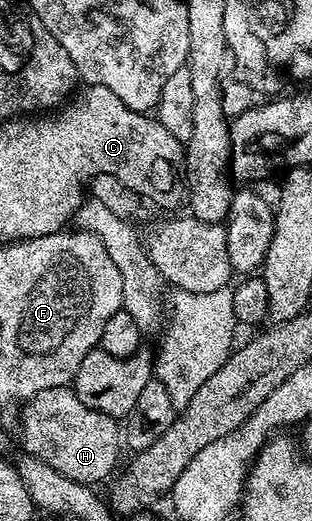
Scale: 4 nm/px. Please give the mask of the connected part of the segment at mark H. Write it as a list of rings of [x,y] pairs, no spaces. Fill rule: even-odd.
[[[66,385],[49,387],[33,395],[22,409],[19,433],[32,458],[48,464],[61,475],[90,487],[98,486],[98,481],[106,482],[116,472],[119,445],[121,449],[120,426],[119,429],[115,426],[118,425],[116,418],[85,407],[74,388]]]

